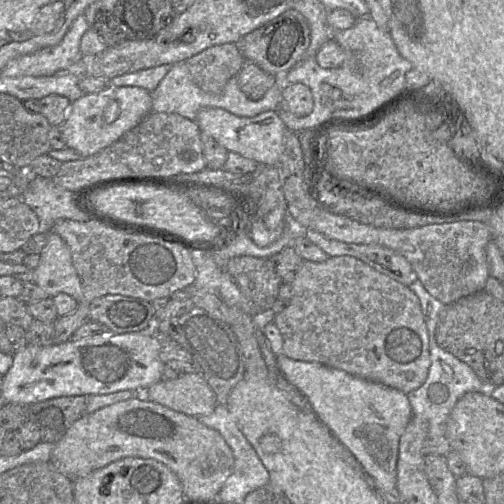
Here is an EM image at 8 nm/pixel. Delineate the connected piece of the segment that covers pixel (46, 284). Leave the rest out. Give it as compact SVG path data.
M49 231L47 244L39 255L40 261L33 270L32 282L41 287L49 297L65 293L78 302L83 301L81 281L65 241Z

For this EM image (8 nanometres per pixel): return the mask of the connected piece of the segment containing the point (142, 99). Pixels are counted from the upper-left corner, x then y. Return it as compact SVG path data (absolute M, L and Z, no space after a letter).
M135 86L112 87L101 93L82 95L72 102L60 131L66 147L86 158L116 142L138 125L151 110L152 98L148 90Z

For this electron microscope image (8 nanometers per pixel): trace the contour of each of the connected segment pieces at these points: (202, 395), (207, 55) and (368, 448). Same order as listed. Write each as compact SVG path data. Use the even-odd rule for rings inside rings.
M199 373L162 379L147 388L147 399L194 417L210 415L218 405L214 391Z
M225 43L207 48L187 59L185 63L193 81L200 89L207 93L218 94L232 77L238 75L245 60L235 43Z
M279 355L276 363L285 379L306 397L319 420L373 479L377 490L398 497L396 465L399 440L413 415L407 395L317 362L298 361Z

